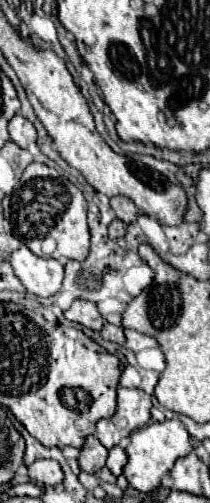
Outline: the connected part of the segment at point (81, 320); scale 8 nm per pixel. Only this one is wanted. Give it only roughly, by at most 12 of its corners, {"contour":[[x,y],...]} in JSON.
{"contour":[[75,300],[65,318],[101,330],[105,324],[97,306]]}

